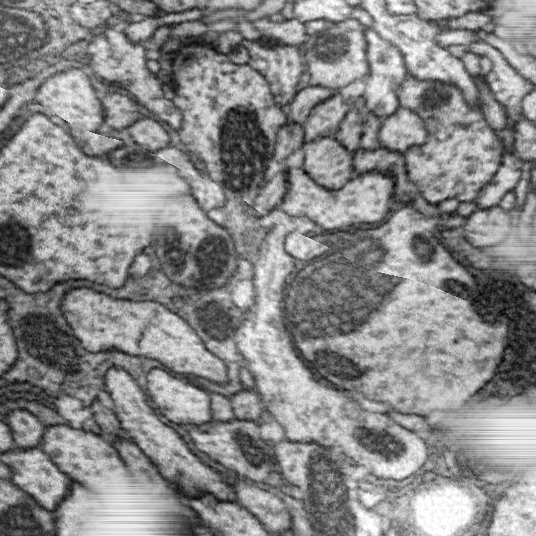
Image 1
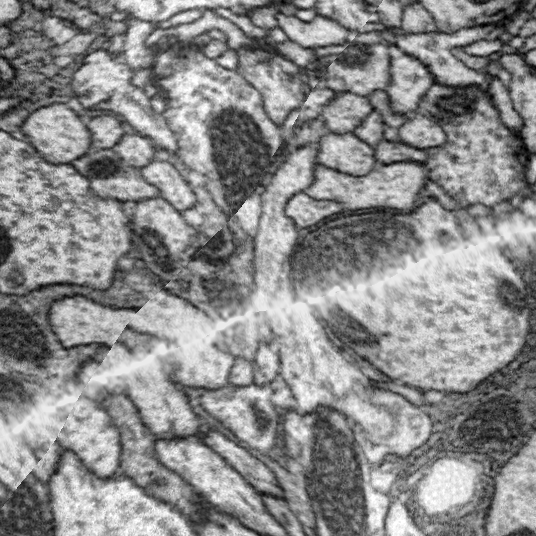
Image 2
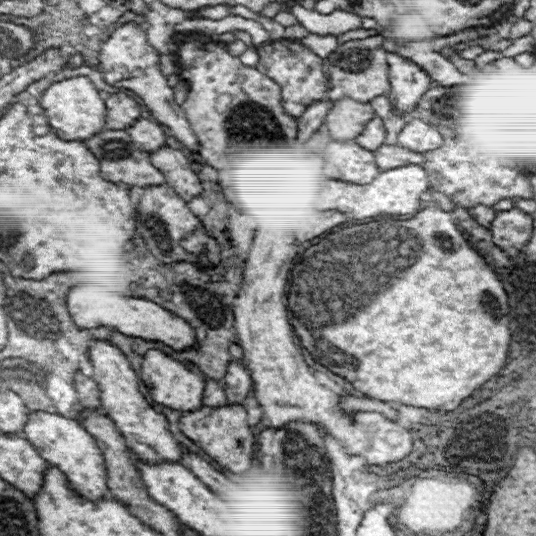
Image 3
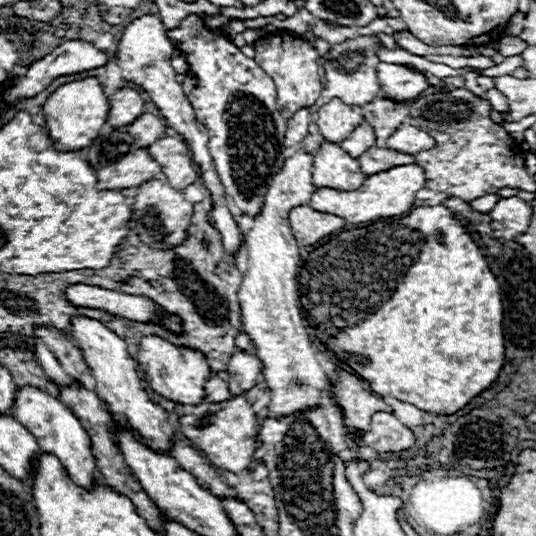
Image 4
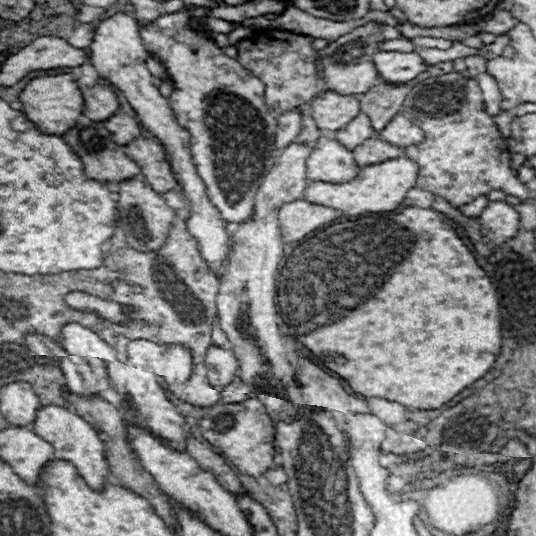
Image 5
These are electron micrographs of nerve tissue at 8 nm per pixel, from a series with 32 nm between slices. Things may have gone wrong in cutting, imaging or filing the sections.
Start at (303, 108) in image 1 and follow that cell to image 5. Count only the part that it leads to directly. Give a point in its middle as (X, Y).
(290, 124)

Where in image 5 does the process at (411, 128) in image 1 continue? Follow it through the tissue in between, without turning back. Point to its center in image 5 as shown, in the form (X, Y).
(400, 130)

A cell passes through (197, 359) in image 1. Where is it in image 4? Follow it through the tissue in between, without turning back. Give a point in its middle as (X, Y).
(132, 307)

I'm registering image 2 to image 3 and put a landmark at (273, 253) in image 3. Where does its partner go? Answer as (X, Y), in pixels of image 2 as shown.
(277, 239)

